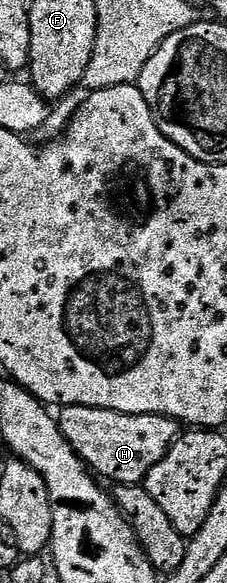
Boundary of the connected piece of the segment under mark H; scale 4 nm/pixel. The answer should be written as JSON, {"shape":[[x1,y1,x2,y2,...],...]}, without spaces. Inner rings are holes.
{"shape":[[66,405,59,410,58,420,64,438,72,445,72,450,77,457,93,474,101,478,109,477,116,481,117,486,139,486,148,477,148,472,158,464,162,458,168,455,168,448,181,436,182,425,171,417,154,415,153,413,123,413,122,411,110,411,98,407,86,407,85,405]]}

